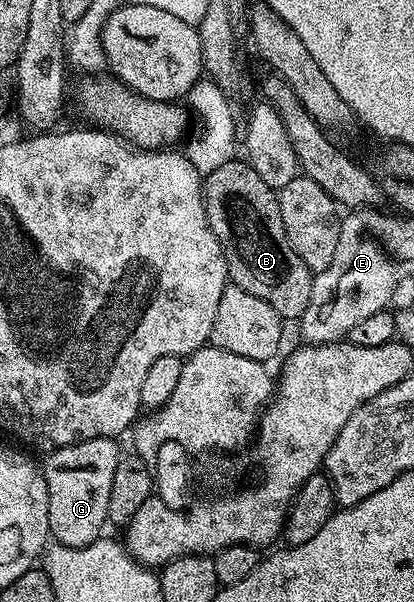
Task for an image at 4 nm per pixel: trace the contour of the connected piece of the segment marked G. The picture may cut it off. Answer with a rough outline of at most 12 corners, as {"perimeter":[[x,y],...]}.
{"perimeter":[[114,438],[44,460],[51,537],[88,546],[110,519]]}

